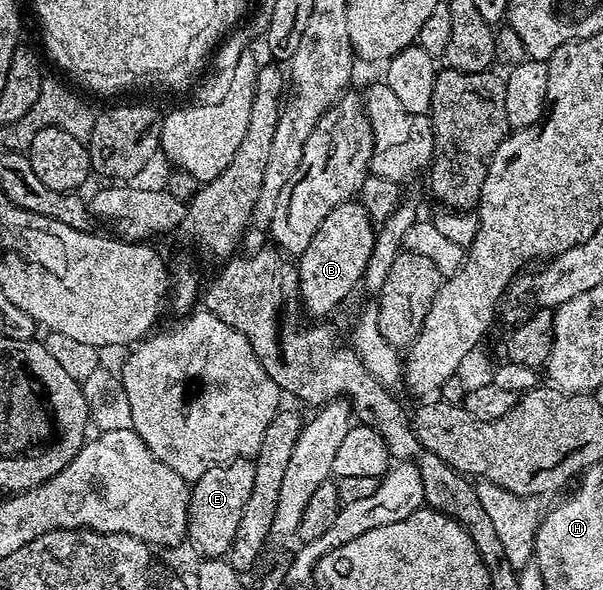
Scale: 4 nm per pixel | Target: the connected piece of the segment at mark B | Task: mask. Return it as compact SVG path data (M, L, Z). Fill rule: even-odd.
M360 200L344 201L339 207L335 207L335 211L331 211L331 215L327 215L327 219L323 219L323 223L319 227L319 231L315 235L315 239L311 239L311 243L307 247L305 253L300 254L299 268L301 270L301 283L303 286L303 305L307 310L308 316L313 319L325 319L337 309L340 301L345 301L353 293L356 285L362 284L365 269L368 267L368 261L372 257L372 251L377 242L378 234L375 232L374 218L368 209L361 204Z

